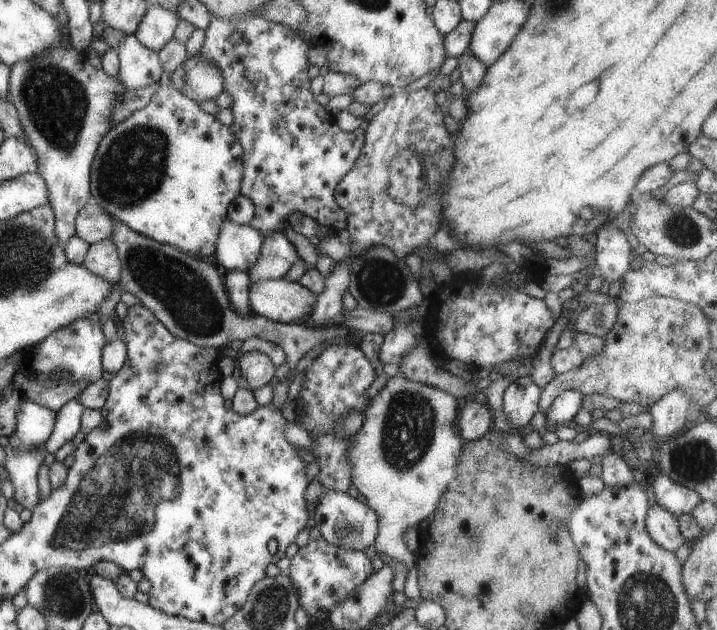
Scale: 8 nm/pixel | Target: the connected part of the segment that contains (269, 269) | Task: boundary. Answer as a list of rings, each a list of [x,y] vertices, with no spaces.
[[[282,231],[265,236],[261,247],[260,259],[248,272],[252,283],[284,277],[297,262],[296,246]]]

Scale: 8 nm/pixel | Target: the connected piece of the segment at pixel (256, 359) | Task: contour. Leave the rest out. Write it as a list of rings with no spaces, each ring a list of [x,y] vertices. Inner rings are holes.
[[[254,350],[241,354],[236,359],[236,369],[237,374],[248,381],[252,392],[262,393],[268,391],[277,367],[264,352]]]

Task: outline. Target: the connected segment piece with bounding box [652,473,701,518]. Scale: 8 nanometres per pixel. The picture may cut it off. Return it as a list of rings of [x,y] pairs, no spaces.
[[[658,474],[652,486],[657,505],[672,512],[678,518],[682,514],[692,513],[701,502],[701,497],[695,491],[676,484],[666,474]]]

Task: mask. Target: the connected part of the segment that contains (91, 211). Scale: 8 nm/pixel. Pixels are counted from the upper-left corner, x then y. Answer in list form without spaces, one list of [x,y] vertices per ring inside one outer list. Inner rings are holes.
[[[93,201],[78,212],[75,220],[75,235],[88,245],[101,242],[112,235],[114,218]]]

